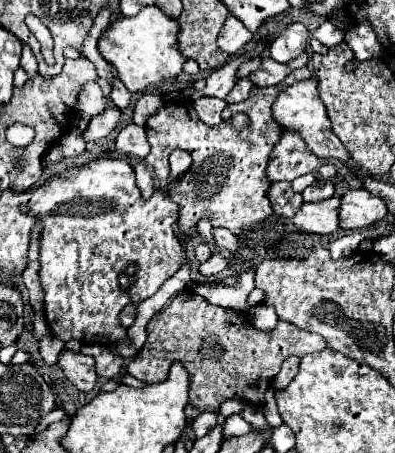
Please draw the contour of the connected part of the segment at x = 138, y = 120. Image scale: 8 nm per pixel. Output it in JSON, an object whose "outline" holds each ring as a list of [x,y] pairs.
{"outline":[[[143,94],[143,96],[137,100],[135,110],[133,110],[133,114],[131,114],[133,124],[145,126],[147,118],[149,118],[153,112],[157,112],[157,108],[159,108],[161,104],[163,104],[163,100],[157,98],[157,94]]]}

